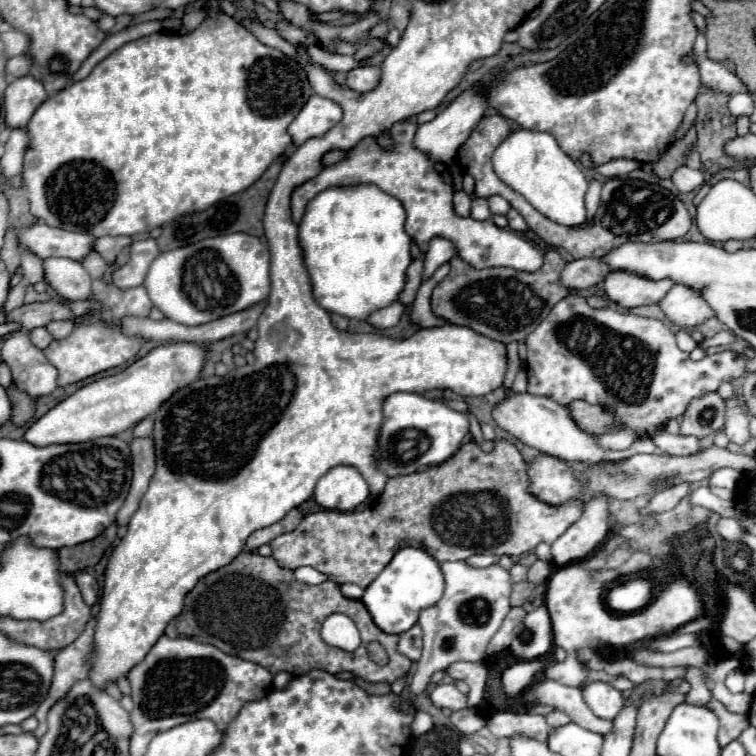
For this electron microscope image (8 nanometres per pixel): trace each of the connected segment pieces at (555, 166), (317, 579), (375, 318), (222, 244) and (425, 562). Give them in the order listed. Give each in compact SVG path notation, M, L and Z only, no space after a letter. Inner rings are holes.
M513 130L511 136L495 150L493 168L497 176L523 194L527 202L549 220L561 226L581 226L585 222L585 194L589 182L575 160L571 160L551 134Z
M304 566L296 569L294 571L294 575L295 578L299 580L299 582L305 582L311 585L317 585L321 582L329 580L326 575L309 566Z
M393 302L391 306L373 312L367 322L369 322L373 328L377 328L377 330L387 330L387 328L393 328L393 326L399 324L403 312L405 312L405 306L403 306L401 302Z
M245 232L205 238L183 248L161 252L151 262L143 286L153 306L159 308L165 318L185 326L199 326L225 314L245 310L269 296L269 250L257 236ZM205 276L213 282L213 296L207 300L199 292L201 278Z
M401 548L389 566L367 586L363 594L363 602L373 618L373 622L385 632L385 634L403 634L407 632L419 618L419 612L423 608L429 608L439 602L443 596L443 574L439 568L439 562L435 562L425 550L421 548Z

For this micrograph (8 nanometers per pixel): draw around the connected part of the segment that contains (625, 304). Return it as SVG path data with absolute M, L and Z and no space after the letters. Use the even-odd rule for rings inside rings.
M607 274L603 280L605 296L621 308L637 308L657 304L673 286L669 280L649 280L637 278L637 274Z

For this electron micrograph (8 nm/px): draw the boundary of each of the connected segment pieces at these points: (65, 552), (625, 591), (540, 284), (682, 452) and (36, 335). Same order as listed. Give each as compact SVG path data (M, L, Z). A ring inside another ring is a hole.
M113 524L91 542L83 542L83 544L77 544L73 548L57 550L59 570L63 570L65 574L71 574L71 572L95 566L103 558L105 550L113 544L115 538L117 538L117 526Z
M649 578L629 580L627 584L615 586L607 594L607 604L609 608L625 614L641 610L651 600L651 588L653 588L653 582Z
M549 250L545 254L545 264L531 274L505 266L477 270L455 254L451 258L451 274L447 274L433 290L433 314L443 316L453 324L469 326L503 344L525 340L541 320L547 318L549 310L569 294L569 290L559 286L559 272L563 266L565 262L555 250Z
M661 430L657 436L653 436L653 442L657 448L661 448L665 454L671 456L691 456L691 454L699 454L703 452L701 448L701 440L693 438L693 436L673 436L665 430Z
M35 328L35 330L31 330L29 332L29 336L31 336L31 342L37 346L37 348L45 348L45 346L49 346L49 342L53 340L53 336L45 330L45 328Z

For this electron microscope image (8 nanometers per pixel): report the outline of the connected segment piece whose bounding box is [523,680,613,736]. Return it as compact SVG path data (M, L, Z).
M543 680L529 686L529 690L523 694L523 700L533 704L549 704L557 710L563 710L575 724L601 736L613 732L613 722L597 718L585 704L579 688L569 688L553 680Z

